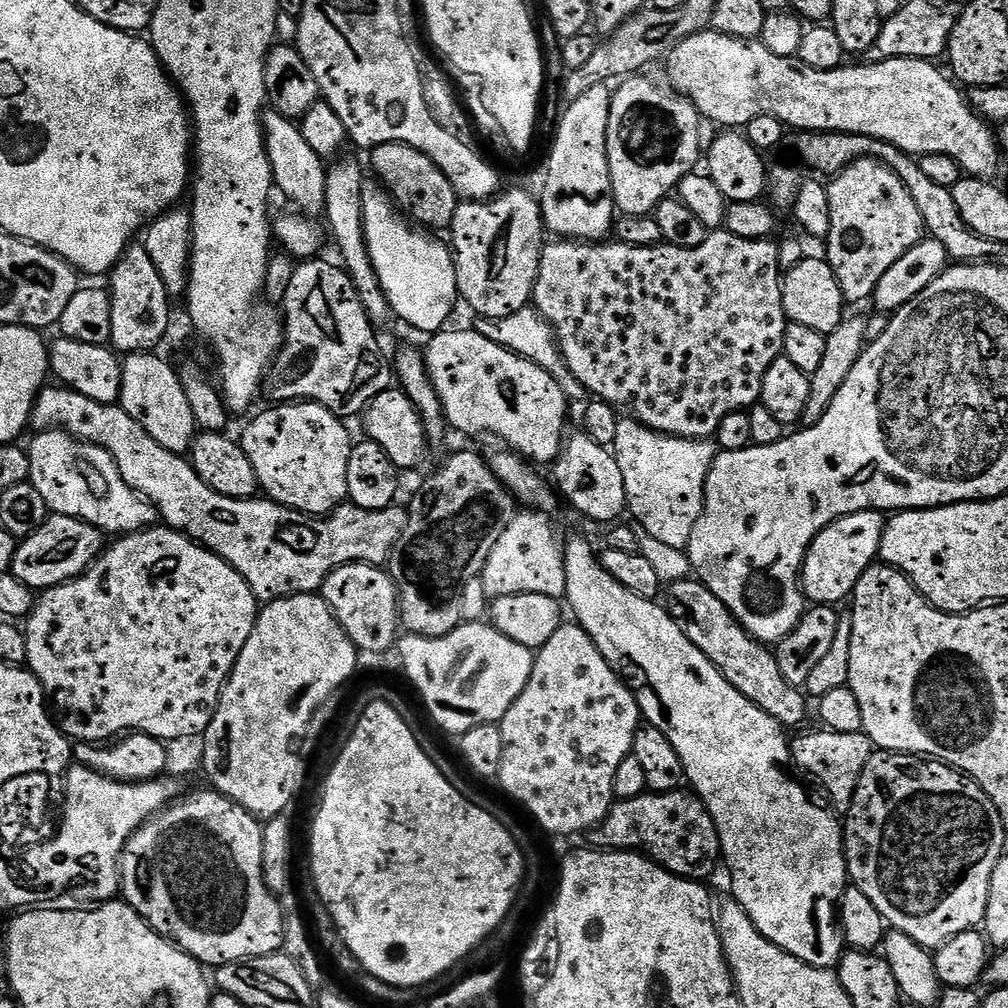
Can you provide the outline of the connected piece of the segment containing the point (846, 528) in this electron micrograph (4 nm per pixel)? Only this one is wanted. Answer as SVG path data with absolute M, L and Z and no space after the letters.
M883 511L855 512L849 516L838 518L830 526L826 526L814 538L814 542L808 547L808 553L804 564L800 568L800 586L809 601L816 606L840 606L847 601L858 586L858 578L867 568L872 567L874 561L880 555L880 543L886 516Z

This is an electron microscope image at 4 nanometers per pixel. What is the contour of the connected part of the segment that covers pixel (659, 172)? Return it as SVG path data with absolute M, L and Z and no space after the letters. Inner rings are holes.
M647 74L629 75L623 81L624 84L619 89L613 91L612 101L610 102L610 122L608 123L608 133L606 134L606 154L608 155L608 165L610 166L610 182L612 183L612 193L616 199L617 209L626 216L646 216L655 213L656 208L661 202L669 199L668 192L679 185L680 179L689 175L693 171L692 168L696 163L702 160L702 144L700 148L700 124L702 125L702 117L699 110L691 104L691 102L679 92L673 90L667 83L655 84Z

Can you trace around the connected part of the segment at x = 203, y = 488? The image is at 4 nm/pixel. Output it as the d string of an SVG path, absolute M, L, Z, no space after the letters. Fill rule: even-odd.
M45 386L41 388L40 395L36 398L36 404L32 407L32 419L30 421L30 428L33 433L46 432L49 430L63 430L69 432L70 435L76 437L78 440L85 440L88 444L97 444L100 448L104 448L114 458L114 462L118 466L118 470L122 474L125 484L129 488L140 492L145 501L153 509L160 511L160 516L167 527L174 529L175 532L182 532L190 540L196 541L197 544L208 549L209 552L216 553L221 556L229 566L238 574L242 574L242 578L250 586L250 590L256 596L257 601L271 602L273 600L280 600L284 596L306 596L309 594L316 594L323 589L324 580L328 577L335 568L341 568L343 564L374 564L377 566L384 566L388 563L388 555L394 550L394 546L398 542L398 538L402 534L402 530L408 525L409 513L404 512L399 506L390 508L383 508L382 510L365 510L360 508L357 504L345 502L336 509L335 512L321 518L318 516L308 516L304 512L299 512L293 508L287 508L274 500L267 498L253 498L250 500L235 500L229 496L218 494L210 486L206 486L206 482L202 482L202 478L196 473L196 469L192 467L191 463L181 453L171 452L162 446L158 446L158 442L154 442L154 438L150 438L150 434L146 434L146 430L142 430L142 426L138 422L134 422L134 418L130 418L130 414L126 414L126 410L116 404L103 404L102 402L94 402L90 398L86 398L82 394L72 391L70 388L63 386Z

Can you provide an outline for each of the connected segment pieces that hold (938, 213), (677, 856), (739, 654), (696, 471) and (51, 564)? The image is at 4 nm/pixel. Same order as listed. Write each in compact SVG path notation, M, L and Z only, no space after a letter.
M805 132L797 137L797 154L816 171L813 173L823 174L828 178L843 172L856 160L879 160L880 163L885 164L914 198L914 202L918 206L918 214L924 223L925 233L931 239L942 242L949 261L957 264L983 264L1001 259L1002 245L972 232L970 226L966 226L962 214L958 214L958 206L954 203L952 189L938 186L938 182L933 182L926 174L922 174L919 163L908 153L881 140L875 140L869 136L855 136L845 132Z
M688 790L662 792L659 794L645 794L638 798L630 798L613 803L608 817L599 828L591 833L595 847L600 850L613 852L638 852L649 860L661 864L667 872L675 872L677 876L691 878L697 882L707 881L707 876L719 865L722 860L720 839L716 833L716 823L710 818L706 806L700 797Z
M685 578L672 582L667 592L666 607L672 621L686 638L690 638L690 642L694 642L694 646L698 646L698 650L702 650L702 654L706 654L706 658L710 658L712 665L724 675L730 686L734 686L734 690L738 690L738 694L773 716L781 726L796 724L803 718L805 697L782 678L775 655L749 635L705 584L695 578Z
M622 418L612 447L613 456L626 485L627 511L643 526L650 536L663 544L685 551L689 536L704 509L705 480L716 457L716 448L711 441L686 440L676 436L666 436L654 431L631 418Z
M52 514L37 532L23 537L17 543L11 575L33 590L58 588L61 584L67 584L69 580L75 580L86 569L92 567L92 563L105 547L105 533L93 524L78 518Z

